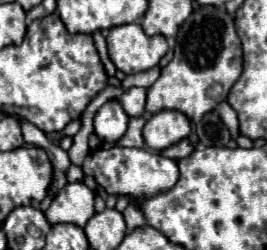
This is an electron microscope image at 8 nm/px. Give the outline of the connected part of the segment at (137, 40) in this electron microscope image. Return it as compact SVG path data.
M122 24L110 28L108 56L124 74L136 74L154 68L168 52L164 36L146 36L140 24Z

